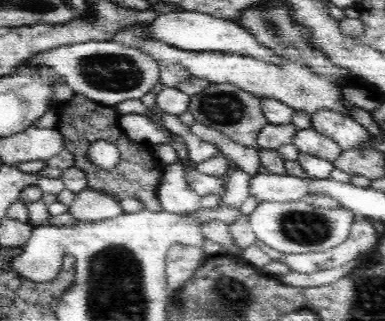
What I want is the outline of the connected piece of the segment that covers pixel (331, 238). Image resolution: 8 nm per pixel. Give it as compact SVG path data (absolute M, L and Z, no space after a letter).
M305 200L298 202L262 202L247 219L259 241L284 254L324 252L340 246L350 232L354 220L350 208L319 208Z

